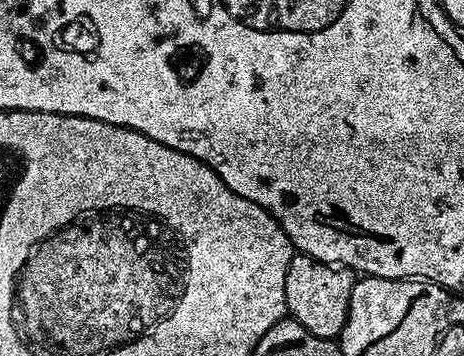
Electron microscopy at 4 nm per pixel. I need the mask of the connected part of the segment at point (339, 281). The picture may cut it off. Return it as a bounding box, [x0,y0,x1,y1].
[285,254,357,340]

